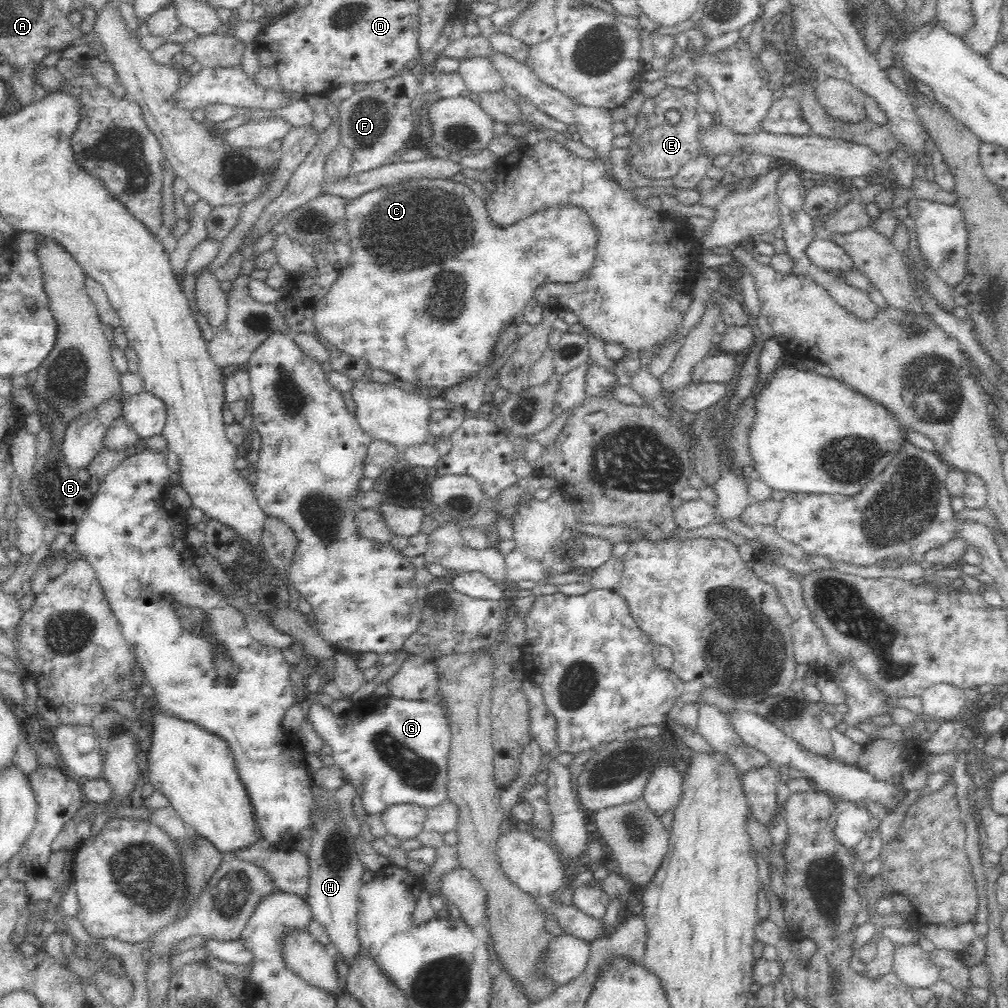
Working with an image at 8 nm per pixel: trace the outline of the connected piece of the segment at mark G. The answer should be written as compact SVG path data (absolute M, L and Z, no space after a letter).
M372 695L354 702L345 714L334 714L317 697L305 700L306 717L316 734L330 745L334 763L359 793L368 816L380 815L392 804L438 806L447 799L449 719L434 698L406 700Z

